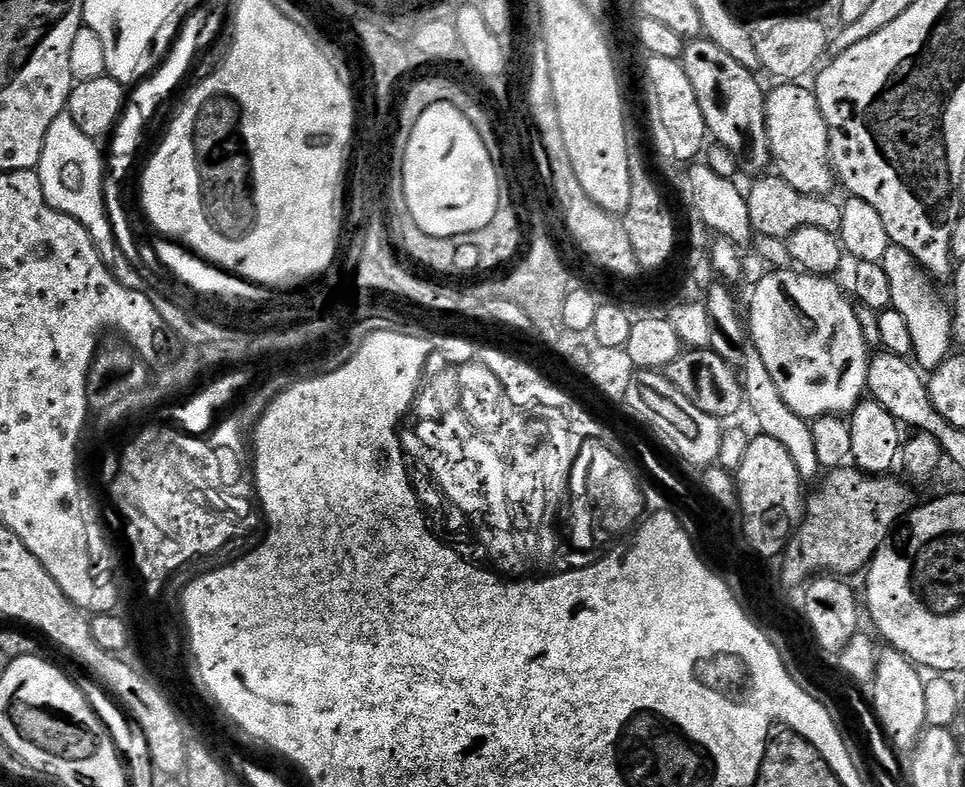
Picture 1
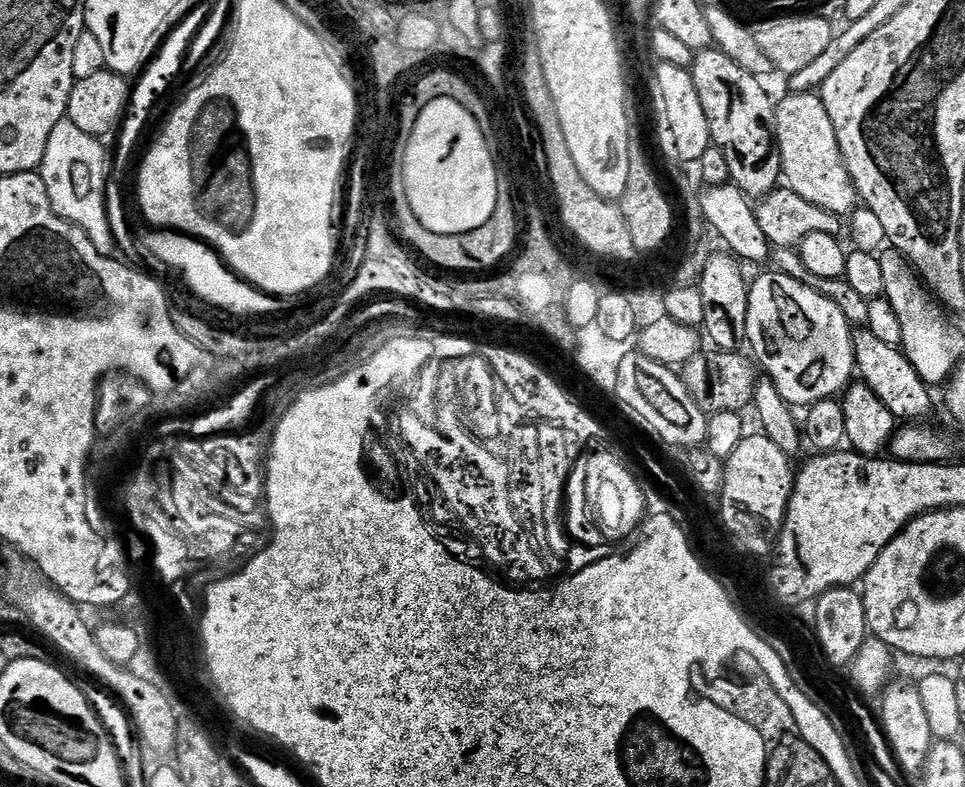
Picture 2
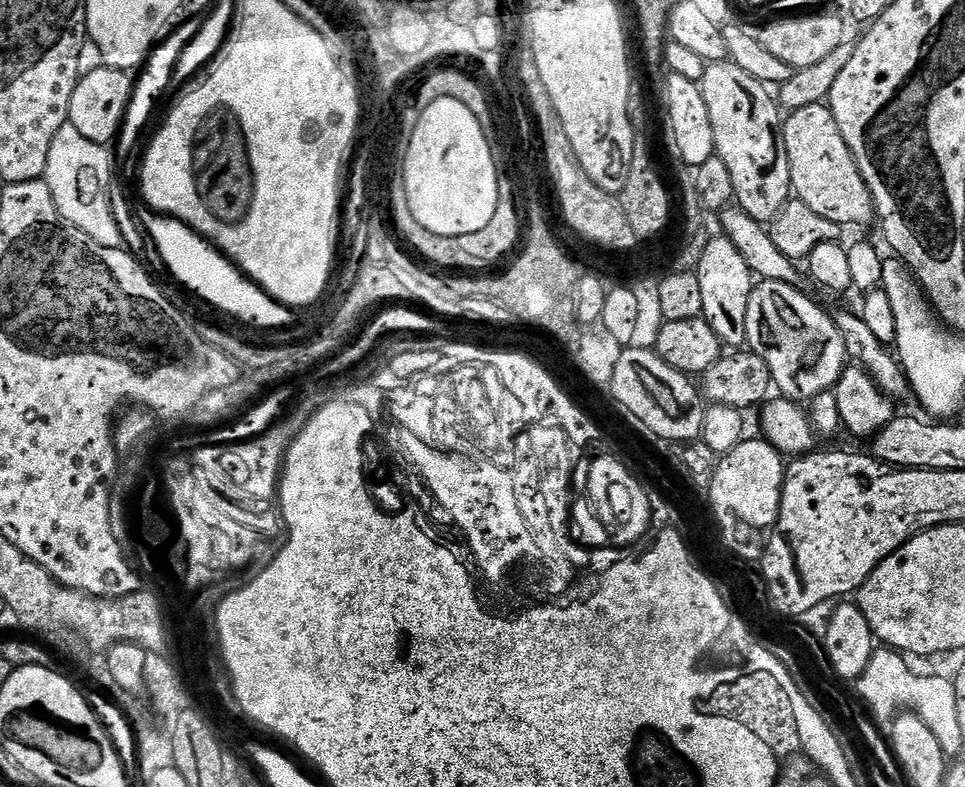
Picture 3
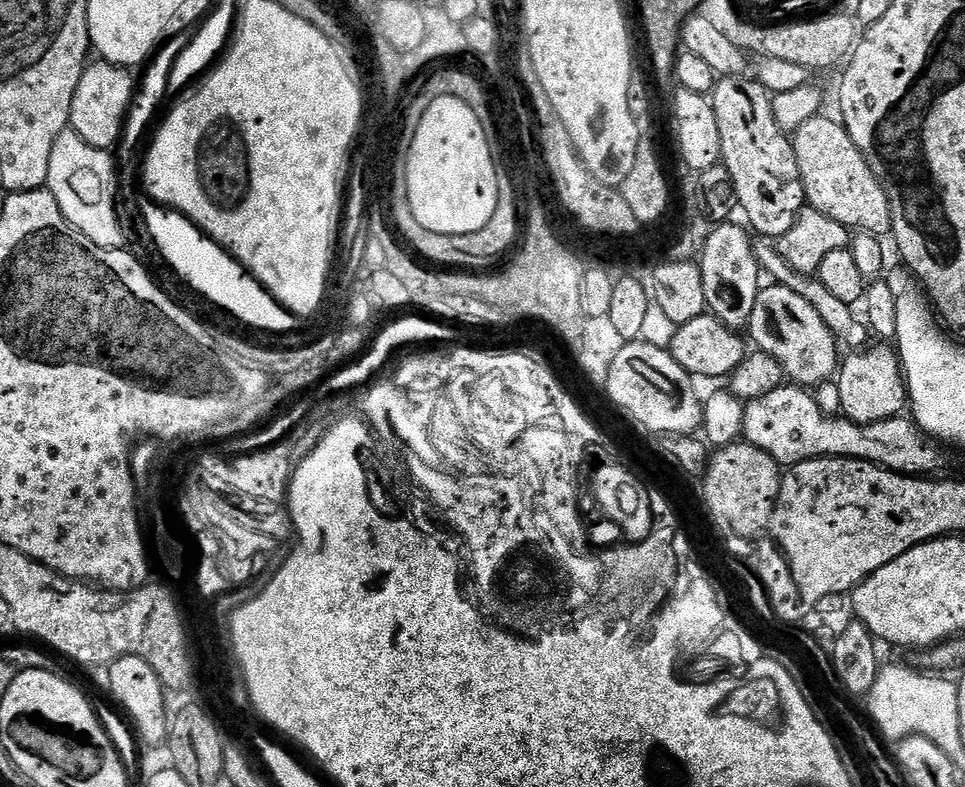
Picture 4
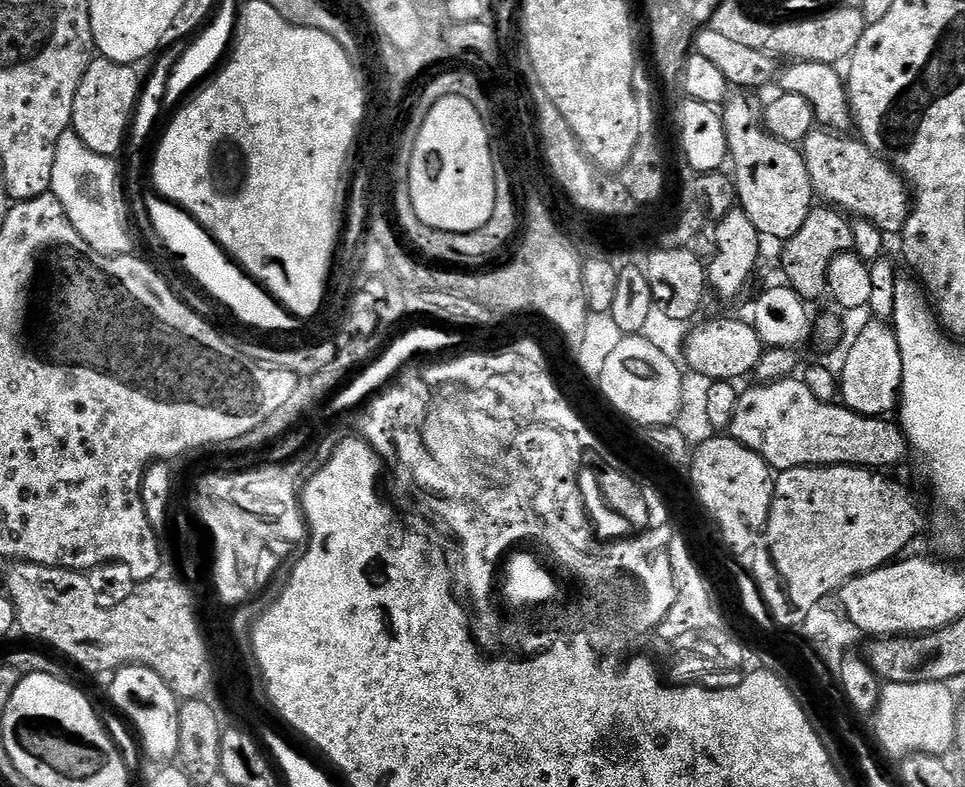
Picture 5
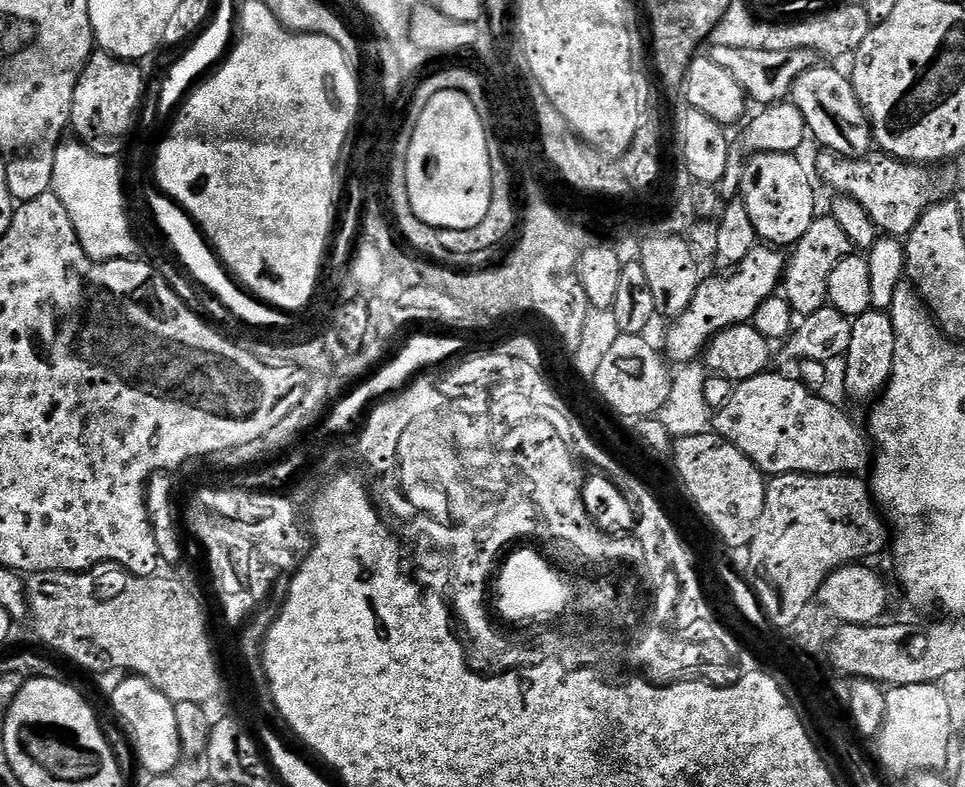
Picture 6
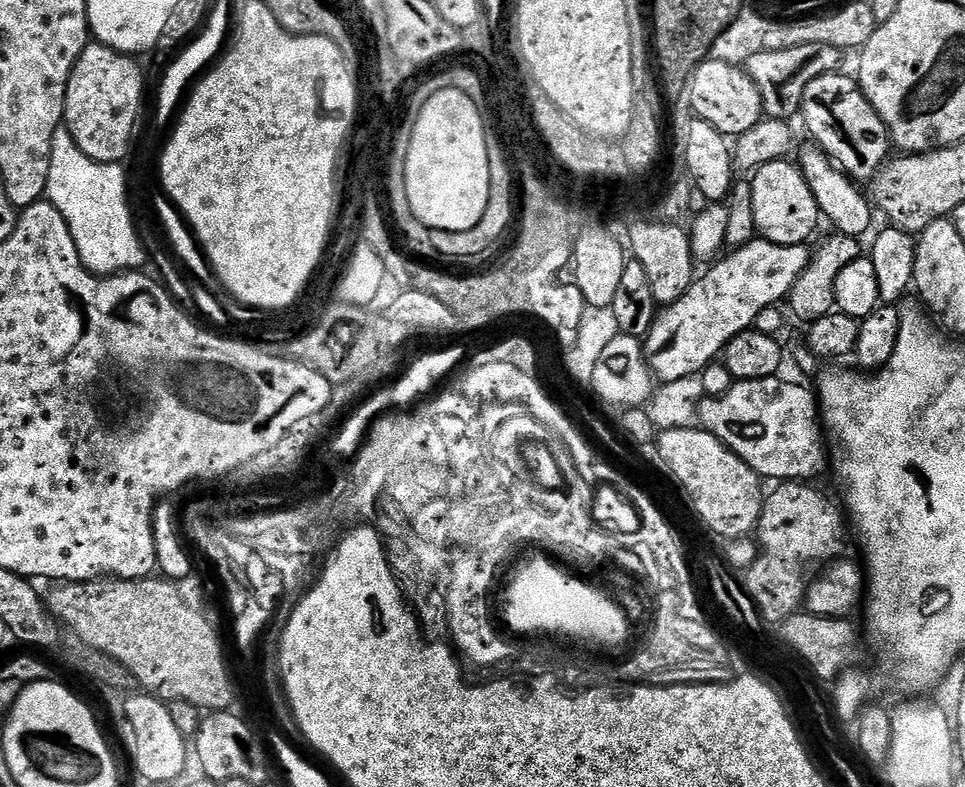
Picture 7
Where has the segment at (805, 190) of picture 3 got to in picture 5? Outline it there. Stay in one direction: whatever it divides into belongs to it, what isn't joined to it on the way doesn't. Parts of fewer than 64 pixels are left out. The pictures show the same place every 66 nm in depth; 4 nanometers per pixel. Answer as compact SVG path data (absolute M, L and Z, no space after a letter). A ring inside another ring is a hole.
M813 130L805 137L802 143L806 170L810 174L812 191L820 196L825 205L831 206L853 217L869 220L874 226L878 226L885 234L903 233L904 223L910 211L910 192L906 187L906 181L891 165L885 163L879 156L875 156L859 139L845 138L840 134L833 134L823 130Z

